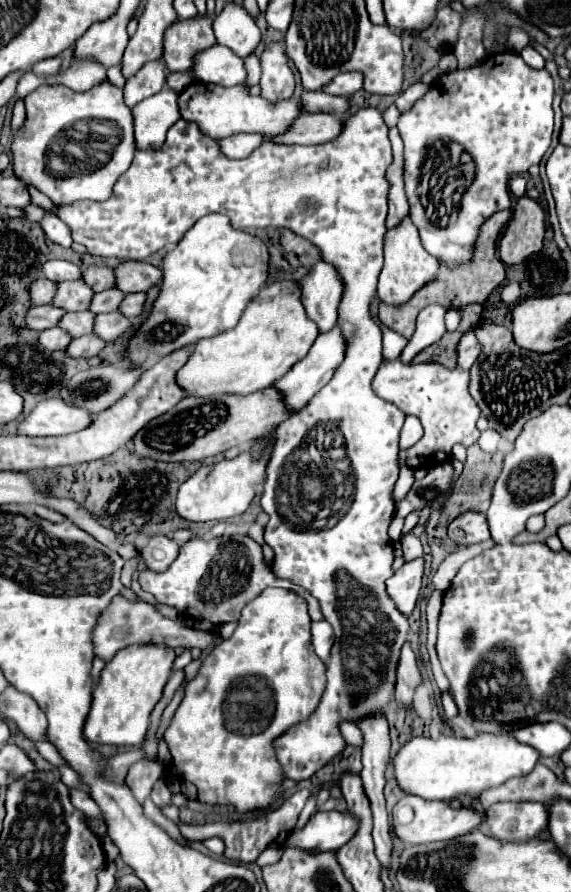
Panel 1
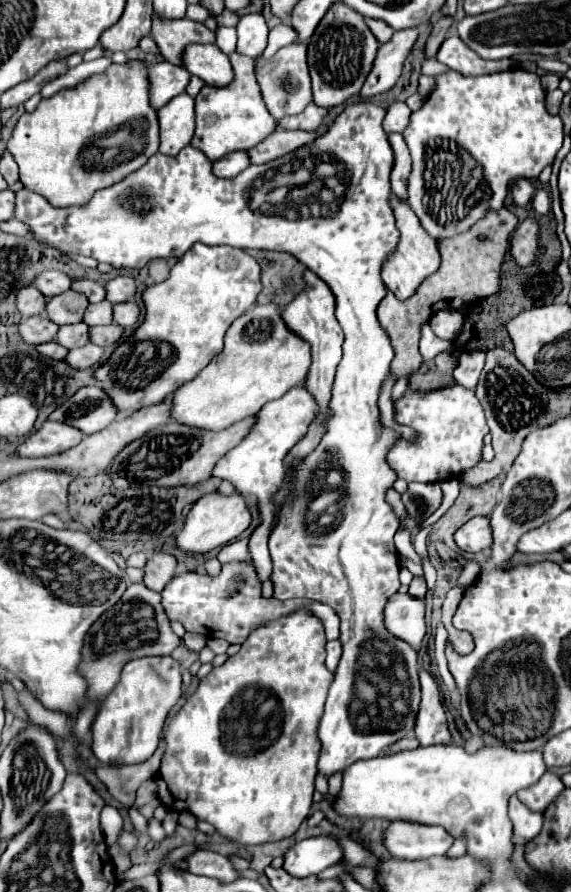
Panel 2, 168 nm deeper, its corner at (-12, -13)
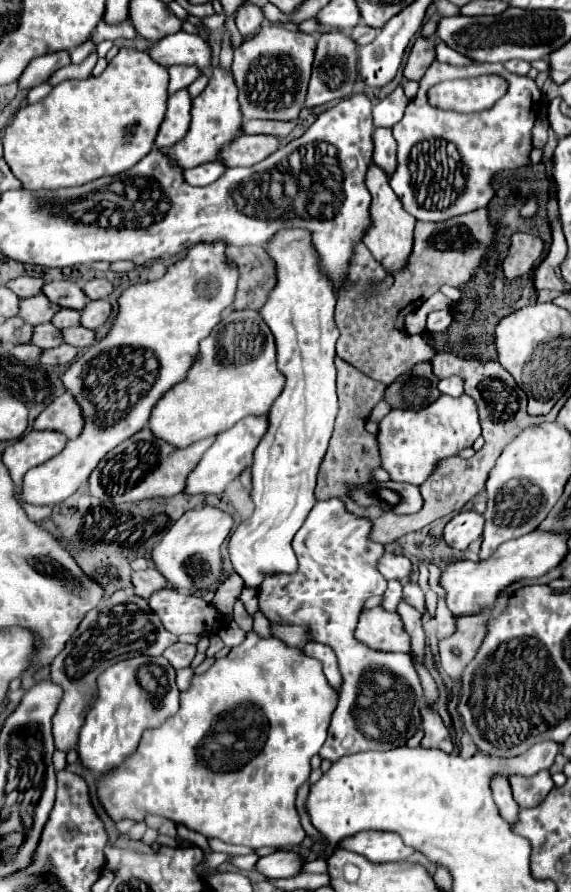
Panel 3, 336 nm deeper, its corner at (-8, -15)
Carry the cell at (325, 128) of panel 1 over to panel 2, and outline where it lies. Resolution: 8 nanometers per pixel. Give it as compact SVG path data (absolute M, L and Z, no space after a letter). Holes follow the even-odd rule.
M277 129L273 135L269 135L263 143L257 147L249 149L251 163L261 165L267 161L273 161L277 157L283 157L291 153L293 149L299 149L301 145L307 145L309 141L315 141L319 135L315 131L287 131L287 129Z

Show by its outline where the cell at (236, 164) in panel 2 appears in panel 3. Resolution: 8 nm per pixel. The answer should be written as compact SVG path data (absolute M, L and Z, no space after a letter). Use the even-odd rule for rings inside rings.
M211 161L211 163L197 165L193 169L183 169L183 179L189 185L199 185L201 187L201 185L211 185L223 173L225 173L225 165L221 161Z

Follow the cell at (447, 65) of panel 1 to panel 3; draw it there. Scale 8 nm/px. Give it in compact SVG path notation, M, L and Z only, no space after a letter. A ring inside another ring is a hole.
M399 85L393 93L389 93L381 103L377 103L373 107L375 127L393 127L397 121L401 121L407 103L409 103L409 99L405 97L405 93Z

